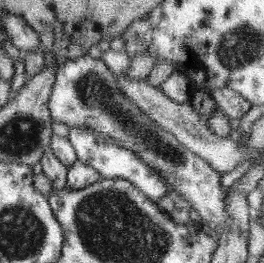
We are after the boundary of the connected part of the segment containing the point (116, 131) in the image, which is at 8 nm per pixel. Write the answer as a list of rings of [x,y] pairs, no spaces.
[[[91,56],[66,59],[57,65],[56,77],[49,97],[51,119],[66,123],[68,127],[80,126],[92,130],[100,139],[114,139],[124,149],[134,151],[134,155],[148,165],[162,181],[172,189],[172,193],[184,197],[191,208],[202,216],[202,222],[217,231],[228,224],[228,213],[224,198],[227,191],[222,189],[220,175],[206,161],[192,153],[176,140],[176,137],[158,126],[132,103],[120,90],[108,66],[102,58]]]

